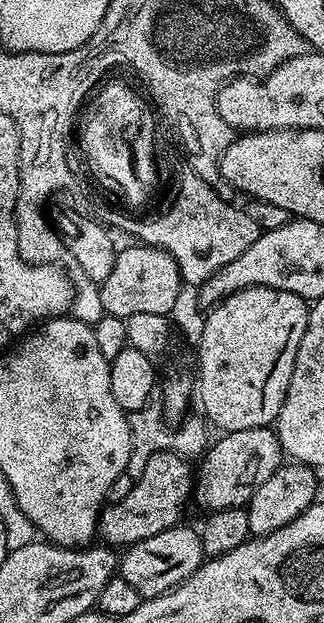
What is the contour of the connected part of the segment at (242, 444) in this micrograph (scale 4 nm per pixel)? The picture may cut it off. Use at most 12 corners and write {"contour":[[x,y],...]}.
{"contour":[[272,427],[208,445],[195,492],[209,512],[248,505],[283,463]]}

